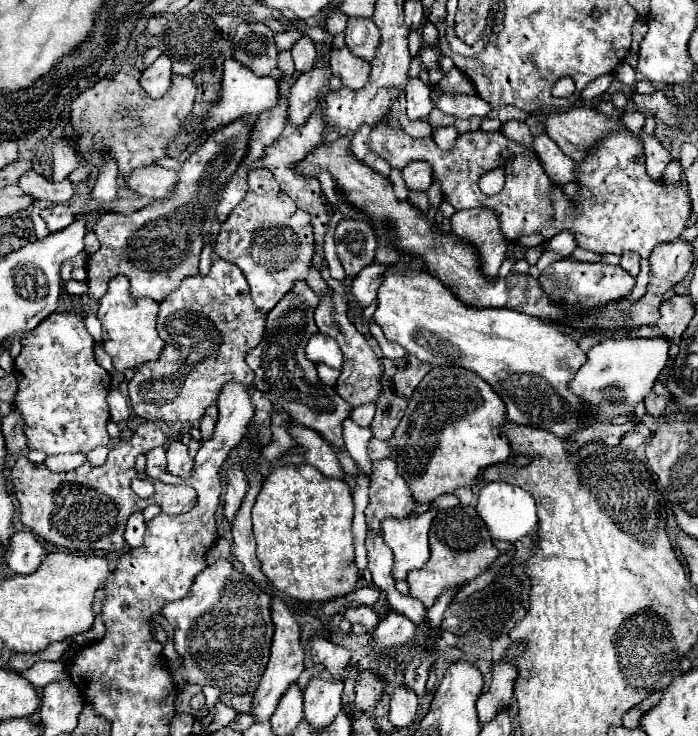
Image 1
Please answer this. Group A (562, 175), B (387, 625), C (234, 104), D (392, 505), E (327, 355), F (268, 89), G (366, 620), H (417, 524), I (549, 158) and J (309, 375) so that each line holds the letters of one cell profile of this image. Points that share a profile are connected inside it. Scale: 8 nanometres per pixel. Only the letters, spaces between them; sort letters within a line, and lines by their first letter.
A I
B
C F
D
E
G
H
J

